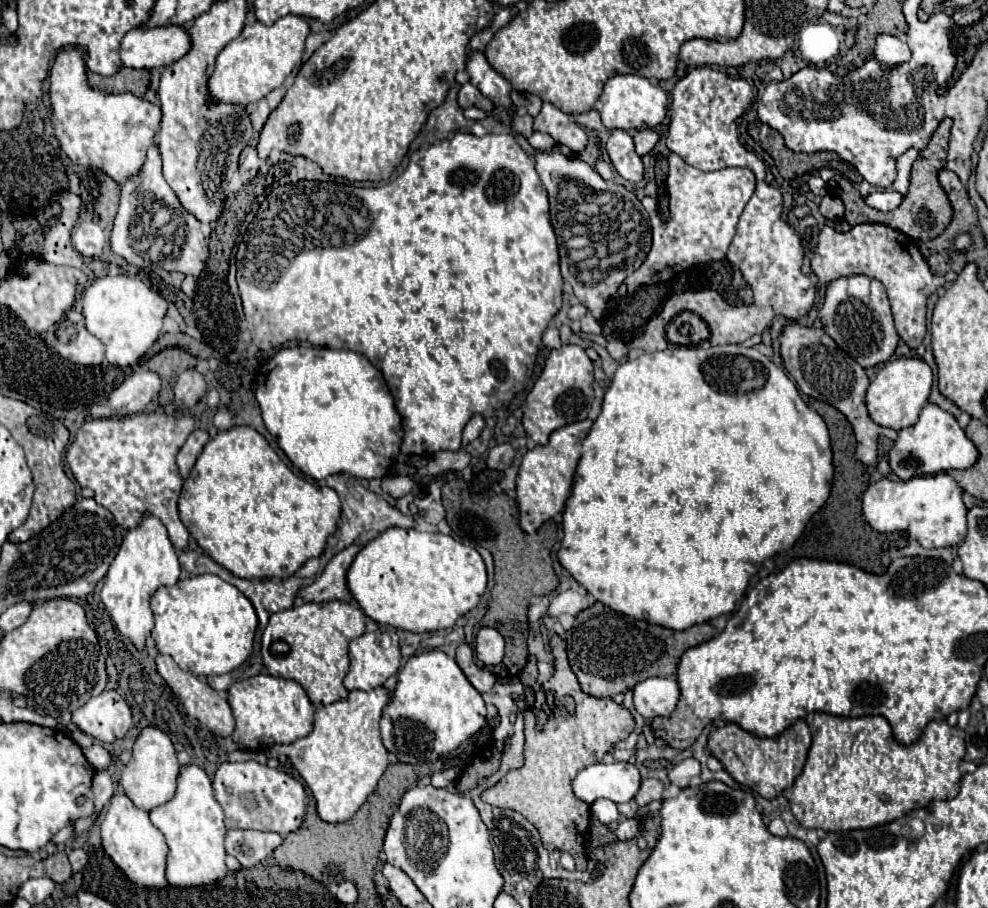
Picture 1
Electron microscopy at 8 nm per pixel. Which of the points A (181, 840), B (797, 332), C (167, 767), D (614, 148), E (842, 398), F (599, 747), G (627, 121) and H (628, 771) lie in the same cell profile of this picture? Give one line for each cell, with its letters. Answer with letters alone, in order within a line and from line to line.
A
B E
C
D
F
G
H

